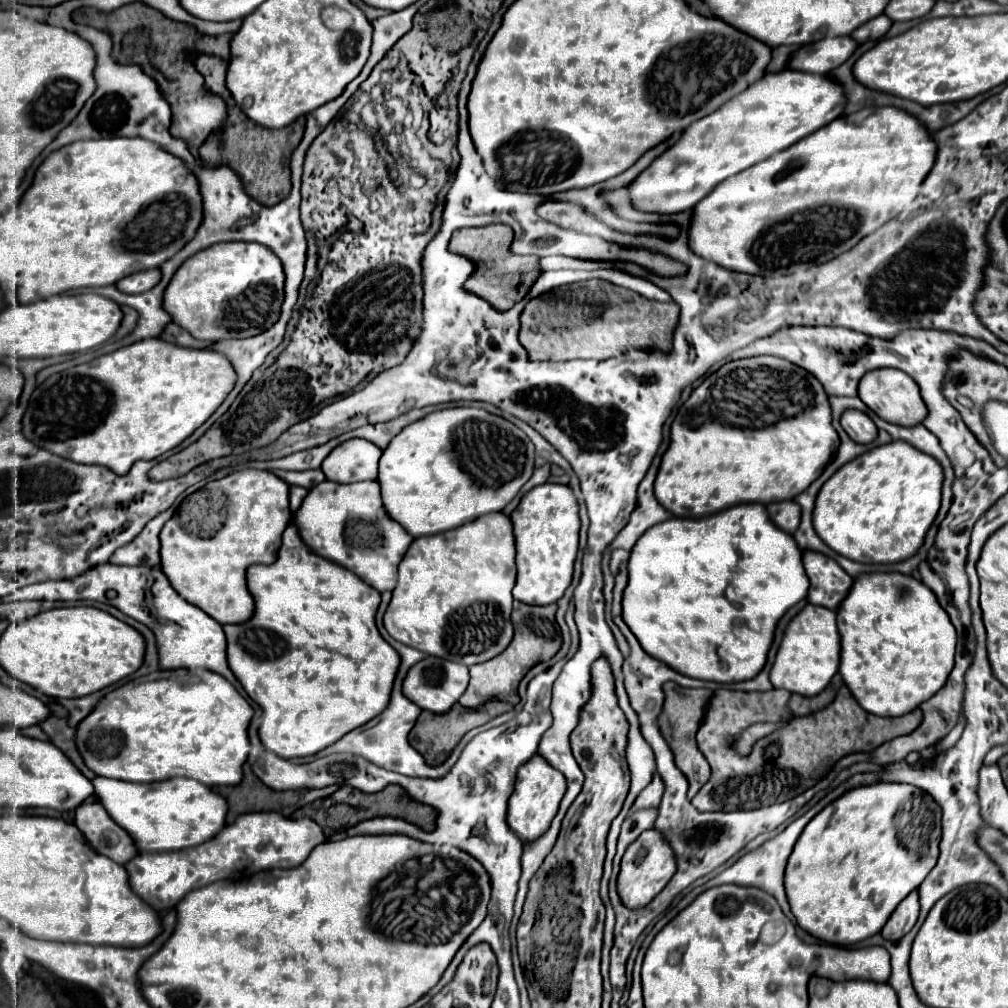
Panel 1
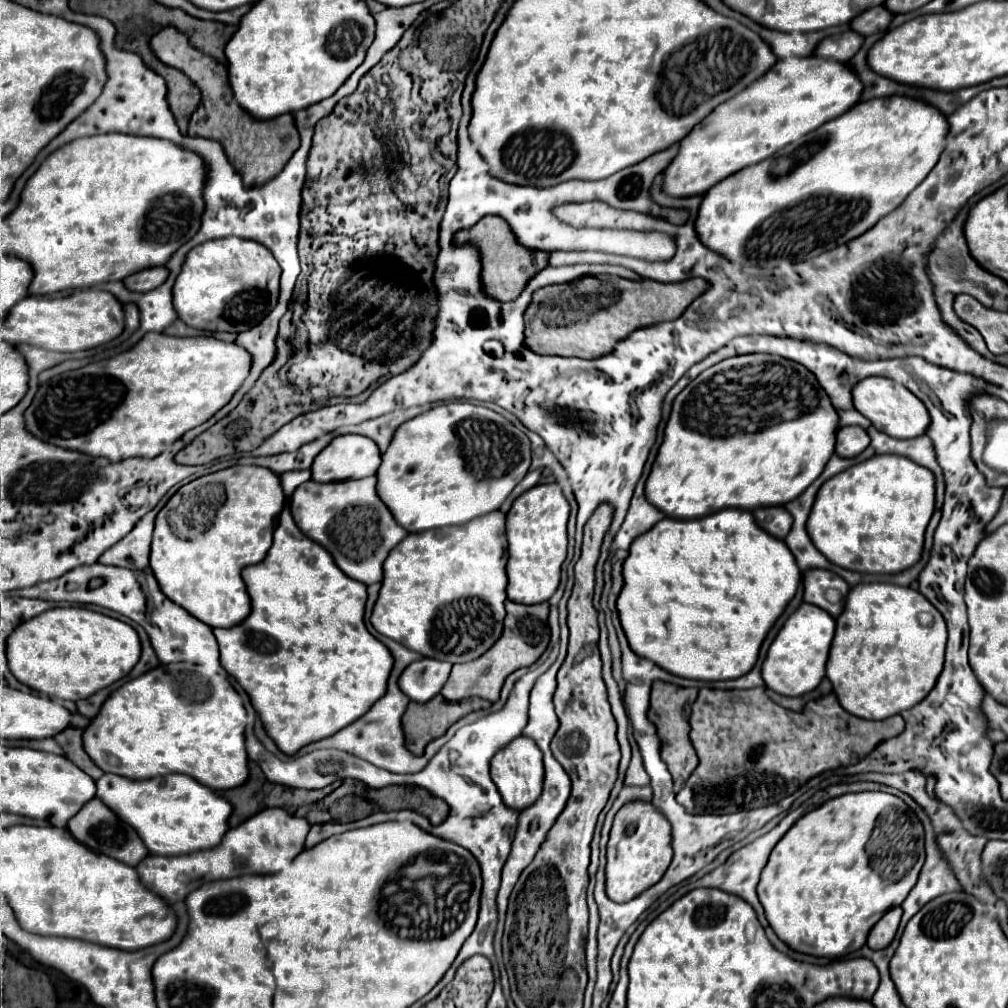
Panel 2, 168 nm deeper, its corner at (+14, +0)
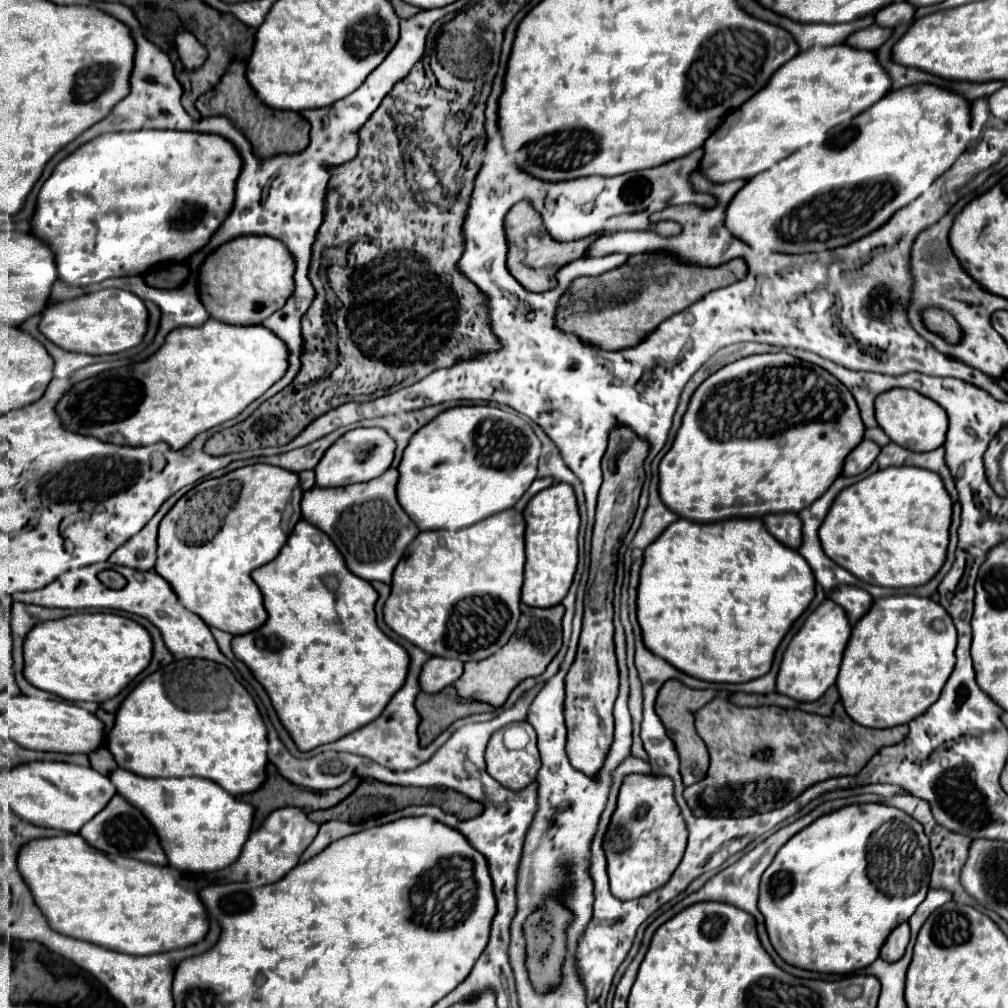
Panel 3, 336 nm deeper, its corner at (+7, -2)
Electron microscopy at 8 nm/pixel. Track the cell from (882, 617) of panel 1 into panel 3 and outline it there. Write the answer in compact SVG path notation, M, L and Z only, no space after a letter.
M888 596L876 600L872 610L854 626L836 680L848 716L856 724L868 728L892 728L908 724L938 700L946 680L954 670L954 650L956 628L952 618L948 618L948 612L938 602L920 596Z

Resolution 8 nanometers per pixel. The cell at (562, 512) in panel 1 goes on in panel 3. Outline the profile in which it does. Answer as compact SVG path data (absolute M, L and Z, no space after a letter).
M554 484L536 494L526 510L526 568L522 602L536 608L550 608L564 600L578 564L578 528L580 514L570 484Z

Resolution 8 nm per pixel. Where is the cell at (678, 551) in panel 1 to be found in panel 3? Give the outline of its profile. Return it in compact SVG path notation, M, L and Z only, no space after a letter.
M730 518L714 524L676 520L648 550L638 586L638 622L644 644L678 670L706 682L740 684L770 672L774 652L790 626L814 598L814 574L808 562L766 530L762 518Z

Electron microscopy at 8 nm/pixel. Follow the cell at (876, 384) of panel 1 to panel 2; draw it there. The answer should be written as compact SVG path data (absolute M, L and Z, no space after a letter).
M883 376L863 378L853 386L851 394L853 394L853 406L865 418L869 418L875 428L881 428L881 432L889 432L889 436L897 436L897 438L919 436L925 432L929 424L929 412L925 404L917 396L913 396L905 386L901 386L891 378L883 378Z

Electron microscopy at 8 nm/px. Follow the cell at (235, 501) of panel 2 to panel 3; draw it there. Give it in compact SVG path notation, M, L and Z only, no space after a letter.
M270 464L244 466L220 478L204 480L188 490L162 518L158 530L158 562L154 570L174 588L180 602L198 614L208 626L234 636L254 632L266 622L268 612L262 604L262 592L250 574L278 556L290 532L302 518L300 500L302 488L298 474Z

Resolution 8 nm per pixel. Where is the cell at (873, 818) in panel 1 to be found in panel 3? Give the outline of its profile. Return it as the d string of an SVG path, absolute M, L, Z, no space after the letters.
M852 804L820 816L778 850L762 876L758 910L784 962L810 972L850 976L870 966L890 932L916 912L930 888L930 866L928 838L914 818L884 804Z

